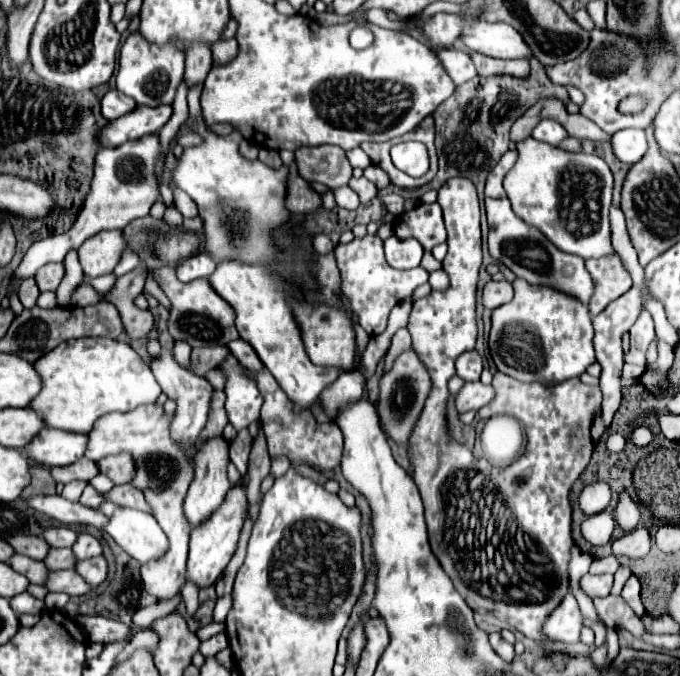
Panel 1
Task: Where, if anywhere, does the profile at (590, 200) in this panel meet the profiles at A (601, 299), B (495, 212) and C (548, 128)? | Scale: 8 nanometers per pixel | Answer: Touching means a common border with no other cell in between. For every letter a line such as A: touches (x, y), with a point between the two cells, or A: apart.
A: touches (599, 257)
B: touches (542, 232)
C: touches (543, 141)

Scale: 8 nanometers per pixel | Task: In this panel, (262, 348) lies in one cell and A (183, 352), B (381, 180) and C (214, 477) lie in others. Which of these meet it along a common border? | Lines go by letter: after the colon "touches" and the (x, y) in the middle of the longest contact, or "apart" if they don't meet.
A: apart
B: apart
C: apart

